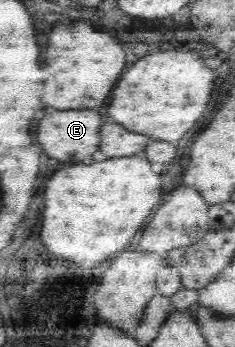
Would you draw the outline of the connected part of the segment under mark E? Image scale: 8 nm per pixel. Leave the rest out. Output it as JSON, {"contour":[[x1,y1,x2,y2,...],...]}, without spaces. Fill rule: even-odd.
{"contour":[[84,108,84,110,50,110,46,116,36,124,36,142,44,148,48,156,54,156,62,162,78,164,80,160,92,156,98,150,98,130,100,130,100,114,96,110]]}

